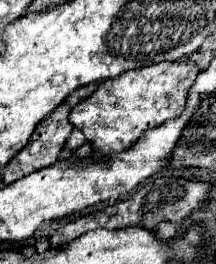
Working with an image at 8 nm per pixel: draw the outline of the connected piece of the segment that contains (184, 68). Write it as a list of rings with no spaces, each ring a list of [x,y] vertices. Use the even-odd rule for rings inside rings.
[[[163,61],[127,71],[115,79],[99,83],[93,95],[73,107],[69,121],[85,133],[87,141],[99,153],[119,153],[131,147],[147,129],[181,115],[189,87],[197,75],[199,67],[193,61]]]

